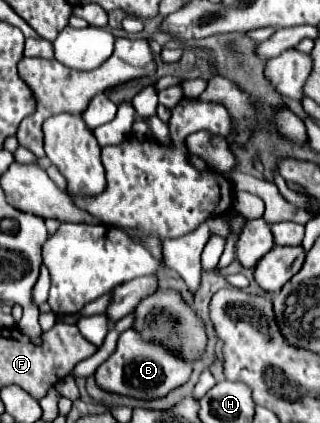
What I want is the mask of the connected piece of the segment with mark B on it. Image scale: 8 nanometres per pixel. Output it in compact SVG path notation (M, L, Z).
M127 329L125 333L121 333L115 353L107 361L103 361L103 365L99 365L95 373L99 387L139 399L163 397L171 389L183 385L189 379L189 375L189 361L183 361L183 357L177 357L169 349L163 349L163 345L155 345L155 341L145 341L143 337L139 337L137 329Z

